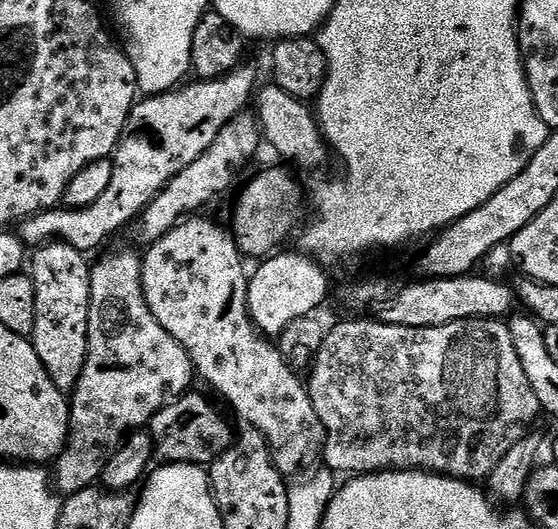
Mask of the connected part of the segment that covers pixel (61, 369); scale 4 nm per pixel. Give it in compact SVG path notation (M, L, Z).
M50 242L45 243L43 247L35 248L33 257L30 259L30 267L32 263L32 271L30 270L30 278L34 281L34 293L36 294L36 316L34 317L34 329L30 336L30 342L34 350L38 353L38 357L42 361L42 365L46 369L46 373L50 373L50 381L54 381L56 388L62 392L71 392L73 387L78 385L78 377L82 373L82 369L86 365L86 349L88 348L88 314L90 313L90 277L92 269L85 252L74 249L74 245L66 245L65 243Z

